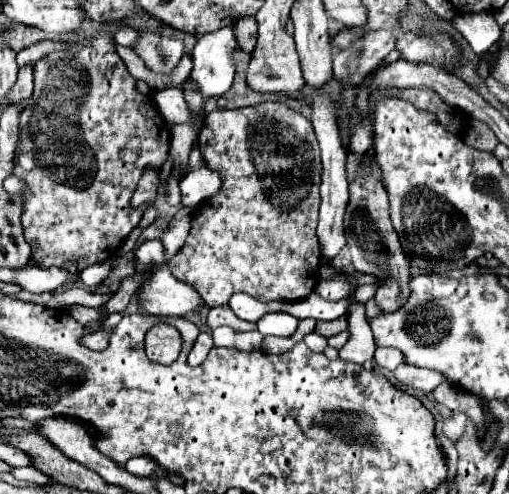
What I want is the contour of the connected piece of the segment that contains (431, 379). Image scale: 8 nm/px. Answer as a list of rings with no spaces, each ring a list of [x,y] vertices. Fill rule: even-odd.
[[[401,364],[395,370],[395,378],[411,388],[423,390],[423,392],[433,392],[439,384],[445,382],[445,376],[441,376],[441,372],[437,370],[427,370],[427,368],[417,368],[417,366],[409,366],[409,364]]]

